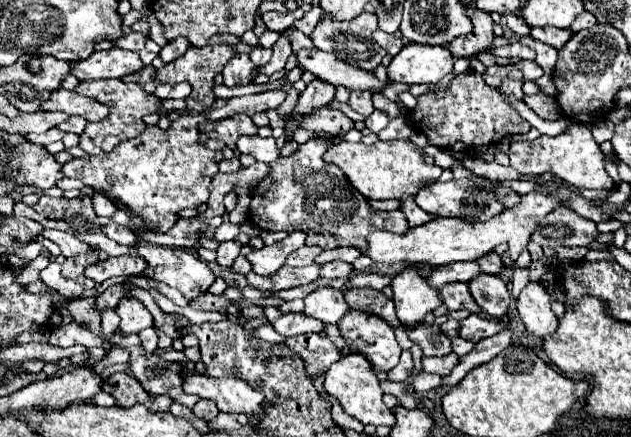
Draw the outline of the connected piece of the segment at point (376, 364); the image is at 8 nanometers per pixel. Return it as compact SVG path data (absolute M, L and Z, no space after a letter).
M351 309L339 321L339 329L351 343L351 351L363 353L373 365L375 373L387 373L399 363L401 347L395 341L393 329L381 317Z

